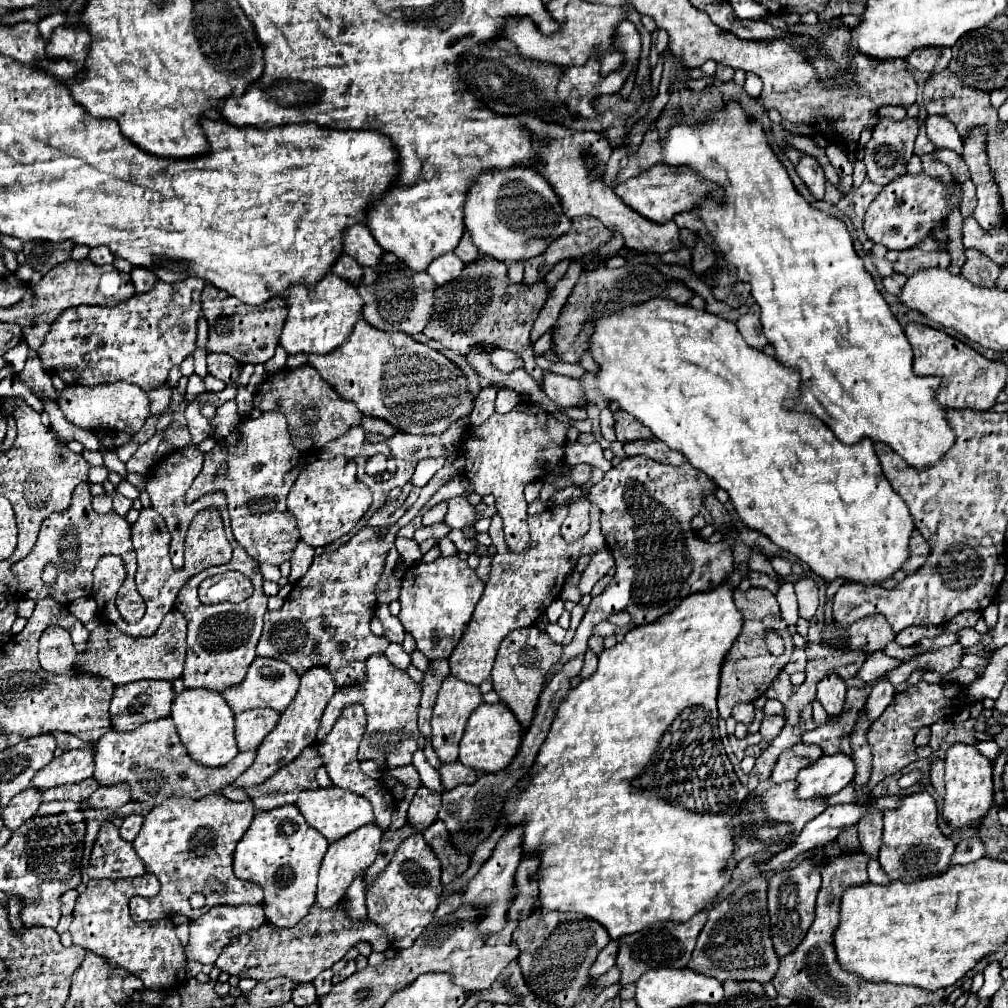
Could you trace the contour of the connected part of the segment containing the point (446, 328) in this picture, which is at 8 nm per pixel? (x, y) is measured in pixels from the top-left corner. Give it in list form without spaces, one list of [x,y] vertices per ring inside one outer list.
[[[481,256],[481,260],[465,268],[465,278],[459,278],[457,282],[439,286],[435,290],[437,318],[429,322],[423,334],[461,354],[467,354],[473,346],[479,346],[479,342],[501,350],[513,350],[523,358],[525,370],[531,374],[531,378],[541,382],[545,372],[535,362],[533,348],[529,344],[529,332],[547,296],[549,288],[545,286],[545,282],[537,282],[537,286],[509,284],[507,266],[503,262],[497,262],[495,258]]]

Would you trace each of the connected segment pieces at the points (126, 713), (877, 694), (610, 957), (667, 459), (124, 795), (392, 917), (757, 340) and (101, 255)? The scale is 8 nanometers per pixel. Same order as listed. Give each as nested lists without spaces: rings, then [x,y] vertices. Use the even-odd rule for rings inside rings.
[[[141,680],[115,688],[111,702],[113,730],[135,730],[137,726],[167,718],[175,698],[169,680]]]
[[[889,680],[877,682],[865,704],[867,720],[875,722],[883,714],[883,710],[893,702],[893,696],[895,696],[895,688],[893,688],[893,684],[889,684]]]
[[[611,940],[611,944],[599,952],[597,960],[593,962],[593,966],[589,970],[589,976],[599,978],[601,974],[605,974],[611,966],[615,966],[615,956],[617,956],[617,940]]]
[[[635,440],[635,442],[627,442],[625,444],[625,452],[629,456],[647,456],[655,462],[661,462],[661,464],[671,464],[671,466],[681,466],[687,462],[687,458],[681,454],[681,452],[675,452],[675,450],[669,450],[669,446],[661,444],[659,440]]]
[[[99,786],[89,798],[87,808],[119,808],[129,802],[129,788],[127,786]]]
[[[411,834],[397,848],[385,874],[381,874],[377,878],[377,882],[373,884],[373,888],[367,890],[369,920],[373,924],[379,924],[385,928],[393,950],[405,950],[405,948],[413,946],[415,938],[433,920],[441,894],[443,894],[441,864],[435,858],[429,844],[423,840],[423,836]]]
[[[757,304],[749,306],[749,312],[743,314],[737,320],[737,328],[739,328],[743,340],[749,346],[753,346],[757,350],[761,350],[763,346],[767,346],[767,338],[763,334],[763,326],[761,326],[761,320],[759,320],[759,306]]]
[[[101,246],[101,248],[91,248],[89,260],[91,260],[93,264],[97,264],[97,266],[103,266],[103,264],[113,264],[115,256],[109,252],[109,248]]]

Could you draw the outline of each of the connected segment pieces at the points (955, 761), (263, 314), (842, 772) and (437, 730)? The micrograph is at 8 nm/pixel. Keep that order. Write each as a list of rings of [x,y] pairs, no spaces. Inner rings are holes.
[[[955,744],[949,748],[945,758],[945,806],[943,816],[953,828],[967,828],[979,824],[993,806],[993,764],[989,758],[979,754],[975,746]]]
[[[207,284],[201,296],[209,306],[209,310],[205,310],[205,316],[207,316],[209,326],[211,326],[209,328],[209,344],[207,344],[207,348],[211,352],[227,352],[239,364],[265,364],[269,358],[273,358],[275,348],[279,346],[285,318],[287,318],[287,304],[283,298],[273,298],[273,302],[267,302],[265,306],[255,308],[253,312],[235,314],[235,316],[225,320],[225,306],[223,306],[225,292]],[[219,296],[223,296],[223,304],[213,304],[215,300],[219,302]]]
[[[847,754],[821,756],[819,762],[807,766],[797,774],[797,796],[813,798],[813,796],[831,796],[843,790],[855,778],[855,762]]]
[[[447,676],[441,690],[439,690],[439,696],[437,696],[437,702],[435,702],[435,708],[433,708],[433,718],[431,718],[431,744],[439,756],[439,760],[443,764],[447,762],[457,762],[459,758],[459,742],[461,742],[461,736],[465,732],[465,724],[471,716],[471,712],[481,704],[481,690],[479,686],[475,684],[467,684],[455,676]]]

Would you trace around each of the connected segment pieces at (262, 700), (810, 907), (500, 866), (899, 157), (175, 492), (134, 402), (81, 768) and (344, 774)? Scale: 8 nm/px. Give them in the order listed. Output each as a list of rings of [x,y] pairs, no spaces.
[[[257,656],[255,662],[253,662],[253,666],[247,672],[245,682],[241,682],[241,686],[235,686],[235,688],[225,690],[223,692],[223,698],[227,700],[229,708],[235,714],[245,712],[245,710],[253,710],[253,708],[273,708],[277,712],[283,712],[289,706],[289,702],[297,696],[299,680],[301,680],[299,674],[289,664],[285,664],[281,660]]]
[[[811,860],[801,862],[797,868],[785,874],[773,876],[773,880],[769,882],[767,902],[769,902],[769,918],[771,918],[771,940],[775,946],[775,954],[779,958],[795,952],[795,948],[805,938],[815,918],[815,900],[819,888],[821,888],[821,874]]]
[[[511,828],[505,838],[501,838],[493,850],[493,854],[489,856],[489,860],[481,866],[481,870],[475,874],[475,878],[469,882],[465,894],[463,894],[463,902],[467,904],[475,904],[487,910],[487,916],[481,918],[479,922],[479,930],[489,934],[489,932],[497,932],[505,926],[505,898],[511,898],[511,888],[513,888],[513,878],[515,878],[515,870],[521,862],[523,850],[521,850],[521,842],[523,842],[523,830]]]
[[[881,118],[877,126],[873,128],[871,140],[865,144],[865,166],[867,166],[867,176],[879,186],[885,186],[893,178],[905,174],[905,164],[913,156],[913,144],[917,138],[917,118],[903,118],[903,120],[893,120],[893,118]]]
[[[187,444],[179,450],[173,450],[173,452],[165,454],[163,458],[159,458],[147,474],[147,488],[145,490],[147,490],[147,494],[153,502],[153,510],[157,510],[165,518],[167,528],[171,532],[171,560],[173,560],[175,568],[183,568],[185,530],[189,528],[189,522],[193,520],[197,510],[201,510],[201,506],[205,506],[205,502],[227,502],[225,494],[219,490],[219,492],[211,492],[211,494],[201,496],[191,506],[185,504],[185,492],[191,486],[191,482],[195,480],[195,476],[201,472],[201,468],[203,468],[203,452],[199,448],[195,448],[193,444]]]
[[[117,382],[117,384],[105,384],[105,386],[67,386],[63,392],[57,396],[57,404],[65,418],[73,422],[79,428],[91,430],[91,432],[125,432],[125,434],[135,434],[143,428],[145,420],[149,418],[149,398],[147,394],[129,382]]]
[[[67,750],[63,752],[63,756],[53,758],[43,770],[37,772],[37,776],[33,778],[33,786],[37,786],[39,790],[47,790],[53,786],[91,778],[95,772],[93,756],[93,750]]]
[[[349,706],[349,708],[343,710],[341,718],[335,722],[329,736],[321,744],[315,744],[315,746],[317,746],[317,752],[321,752],[321,758],[325,762],[325,770],[329,774],[329,778],[333,780],[333,784],[339,786],[339,788],[347,788],[347,790],[367,798],[373,804],[373,810],[375,810],[375,824],[381,830],[387,830],[389,824],[391,824],[391,814],[395,810],[395,798],[393,798],[389,788],[385,788],[381,782],[375,782],[373,778],[365,776],[359,770],[357,748],[359,748],[359,742],[361,742],[361,738],[365,734],[365,726],[367,726],[365,710],[361,706]]]

